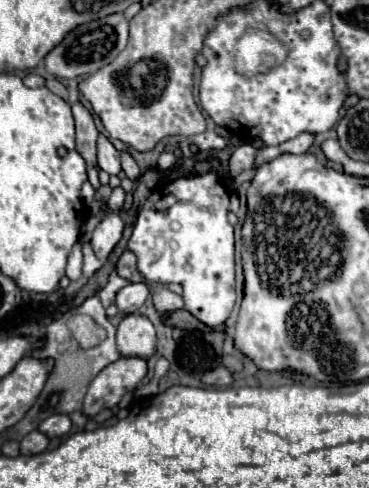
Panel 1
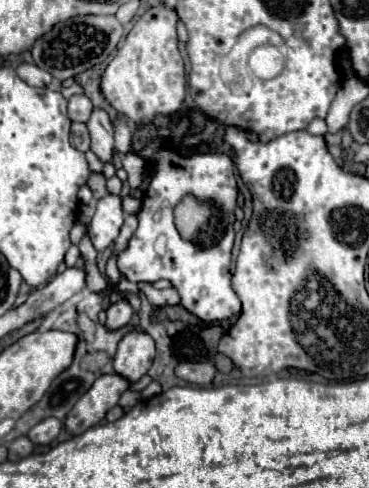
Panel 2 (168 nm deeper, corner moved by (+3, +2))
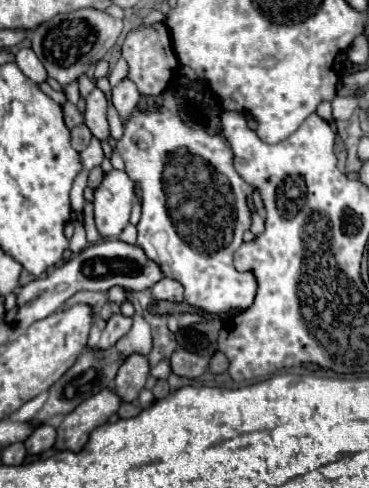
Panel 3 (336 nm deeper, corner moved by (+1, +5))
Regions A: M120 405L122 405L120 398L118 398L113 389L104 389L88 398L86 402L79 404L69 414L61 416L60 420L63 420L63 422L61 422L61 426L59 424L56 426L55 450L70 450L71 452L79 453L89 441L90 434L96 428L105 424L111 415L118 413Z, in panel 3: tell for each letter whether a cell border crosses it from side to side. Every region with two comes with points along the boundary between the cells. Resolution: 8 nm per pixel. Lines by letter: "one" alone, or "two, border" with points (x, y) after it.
A: one

